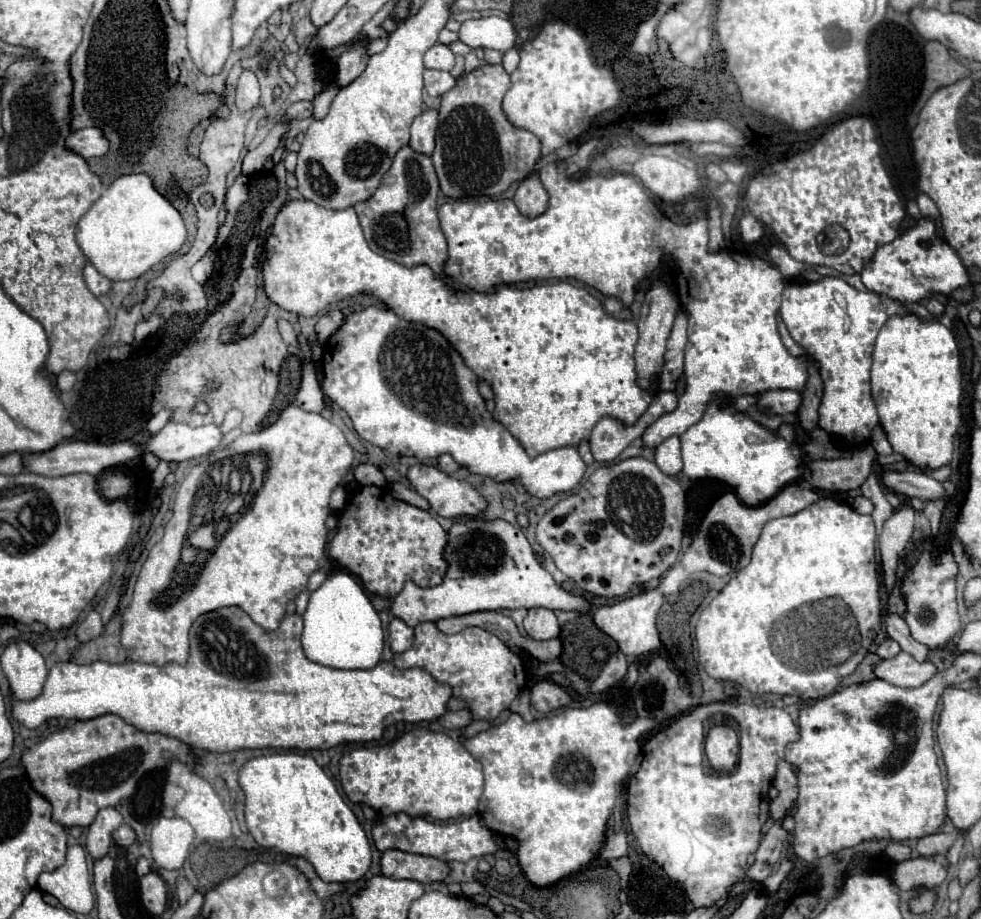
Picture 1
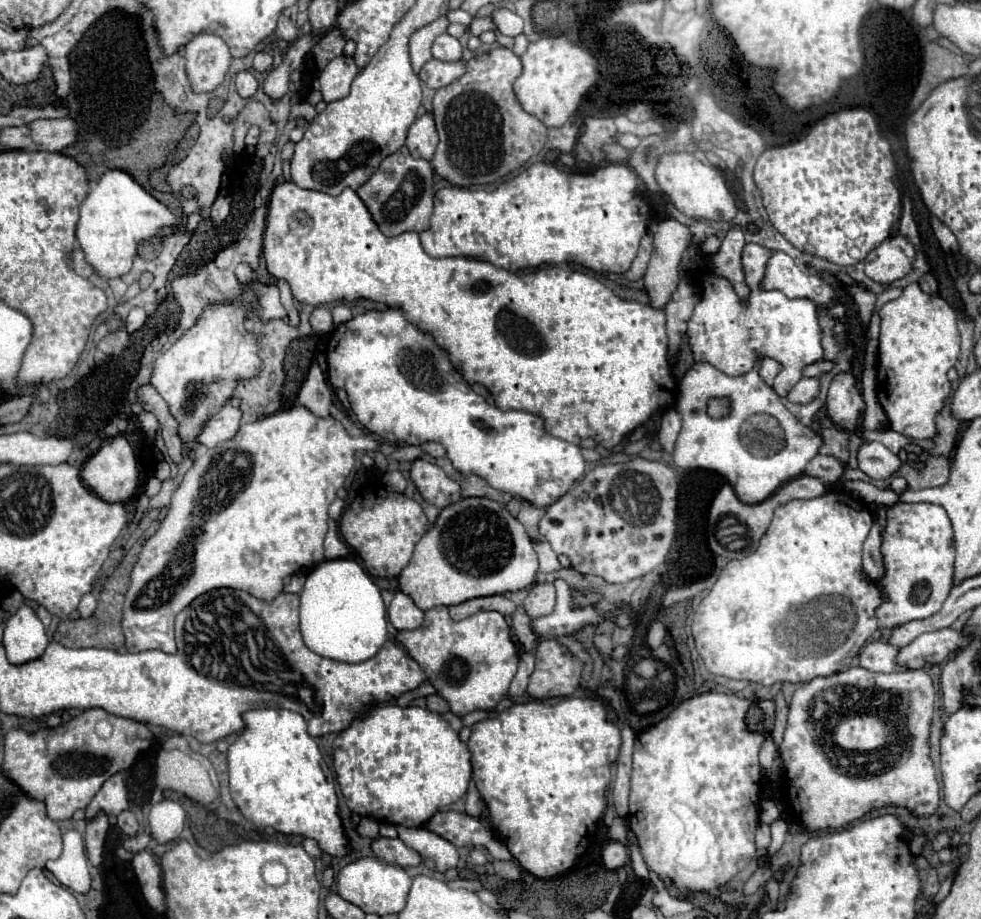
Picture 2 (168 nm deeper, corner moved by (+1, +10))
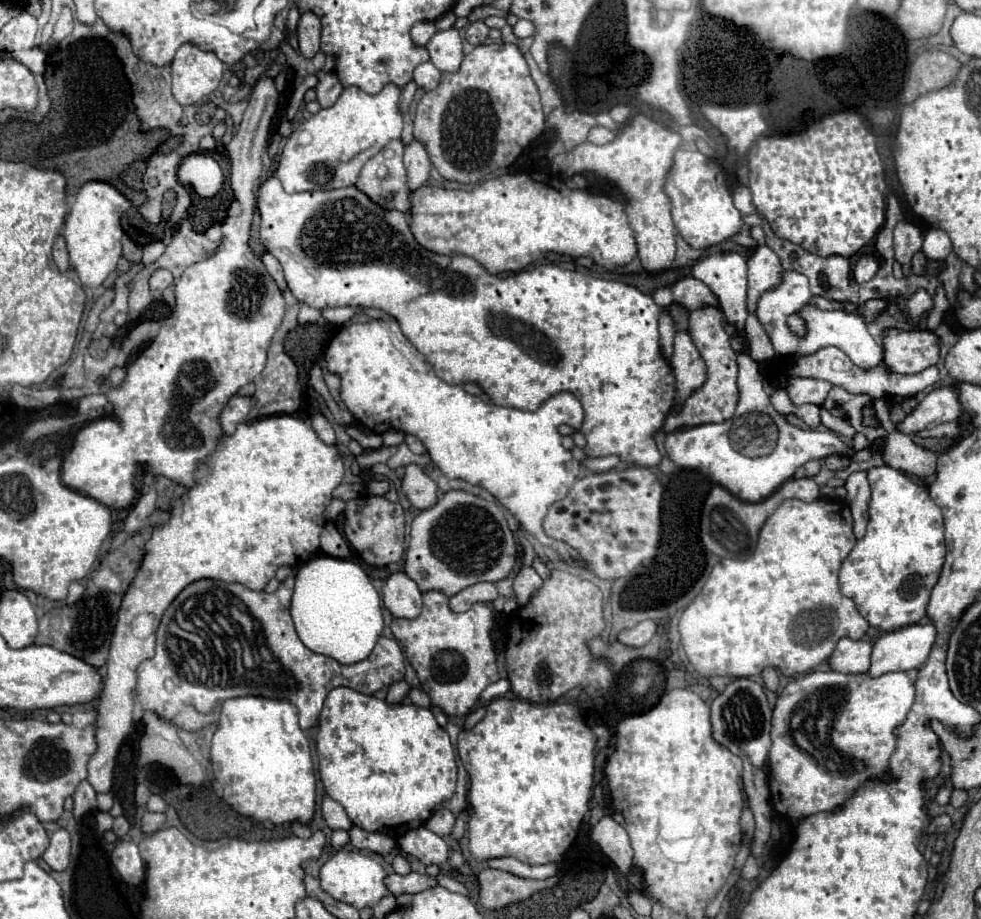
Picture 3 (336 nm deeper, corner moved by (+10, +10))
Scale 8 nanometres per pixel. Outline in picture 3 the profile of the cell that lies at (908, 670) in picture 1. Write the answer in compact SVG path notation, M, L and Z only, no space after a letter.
M841 639L835 647L835 653L829 659L833 671L845 673L867 673L871 665L871 643L869 641L851 641Z

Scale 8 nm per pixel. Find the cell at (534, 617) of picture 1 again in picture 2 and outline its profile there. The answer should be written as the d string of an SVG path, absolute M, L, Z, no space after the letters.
M534 583L524 599L524 609L530 619L550 615L556 605L556 591L552 583Z

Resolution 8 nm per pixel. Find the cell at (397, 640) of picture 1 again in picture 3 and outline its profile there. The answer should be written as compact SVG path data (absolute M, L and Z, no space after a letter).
M395 573L383 585L383 605L395 619L417 619L421 613L421 591L405 573Z

